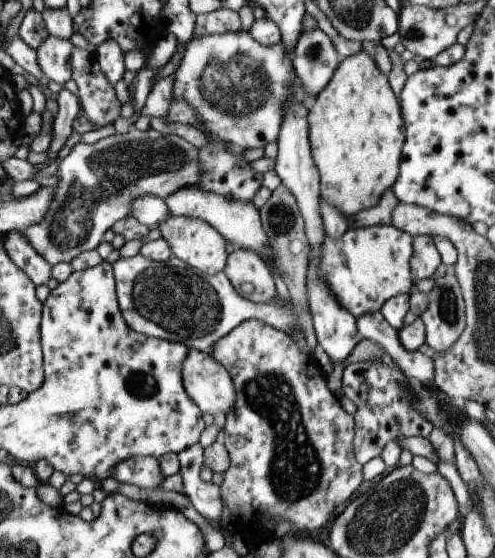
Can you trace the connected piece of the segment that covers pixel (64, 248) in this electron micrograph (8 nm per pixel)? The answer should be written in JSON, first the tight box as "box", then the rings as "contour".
{"box":[21,124,202,265],"contour":[[[133,124],[128,126],[128,131],[124,134],[113,133],[90,145],[76,143],[70,153],[57,163],[58,184],[45,216],[36,225],[21,230],[35,252],[50,265],[70,263],[77,254],[97,248],[103,242],[106,230],[118,220],[129,216],[130,202],[135,197],[150,194],[164,199],[179,187],[195,185],[202,173],[198,163],[198,148],[176,135],[163,135],[153,129],[141,132]]]}

